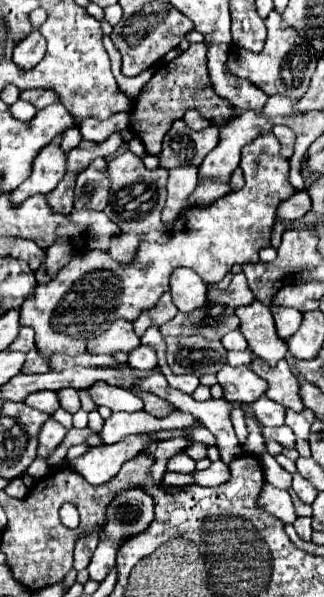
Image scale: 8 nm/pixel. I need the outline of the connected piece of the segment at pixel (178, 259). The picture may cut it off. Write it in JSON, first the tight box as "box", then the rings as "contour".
{"box":[20,132,296,356],"contour":[[[272,132],[262,134],[254,142],[246,144],[242,148],[242,160],[240,168],[244,170],[246,186],[238,192],[230,192],[216,202],[208,206],[190,206],[184,208],[176,220],[172,222],[172,228],[166,234],[166,242],[140,242],[140,248],[136,252],[136,258],[128,264],[122,266],[122,262],[114,262],[108,252],[102,250],[88,250],[82,254],[76,254],[70,264],[66,264],[54,280],[48,284],[42,284],[36,288],[34,298],[28,298],[20,306],[20,324],[22,326],[32,326],[36,332],[36,346],[42,356],[48,354],[82,354],[86,352],[86,342],[90,338],[96,338],[98,334],[106,332],[110,324],[118,318],[124,318],[128,322],[134,322],[142,312],[150,310],[156,306],[160,296],[170,290],[170,274],[178,266],[188,266],[196,270],[204,282],[208,284],[218,284],[234,264],[248,264],[248,262],[258,262],[258,252],[262,248],[270,246],[270,232],[272,226],[276,224],[276,210],[282,200],[290,198],[296,190],[288,182],[288,170],[290,164],[286,158],[280,156],[280,142],[274,138]]]}

